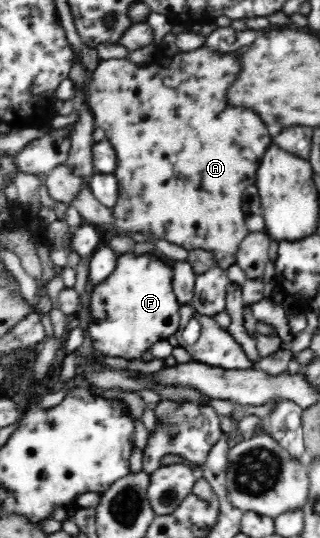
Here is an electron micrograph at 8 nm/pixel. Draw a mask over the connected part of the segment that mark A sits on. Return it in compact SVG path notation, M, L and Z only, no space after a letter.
M208 46L190 52L178 51L167 58L170 64L170 73L168 73L168 67L162 67L162 65L140 66L126 58L113 58L99 62L97 69L90 74L87 84L88 109L92 112L95 125L104 129L105 139L112 144L117 156L117 164L113 171L118 180L117 203L110 208L114 221L108 229L101 232L105 242L112 236L141 233L147 237L153 237L153 239L165 239L168 243L180 245L189 252L192 249L209 251L214 254L220 268L226 269L236 263L240 243L251 232L247 228L247 221L242 210L242 195L249 185L255 183L254 173L258 171L258 161L262 161L262 153L266 153L266 149L272 145L272 141L270 141L272 135L266 133L266 125L262 125L262 119L258 117L258 113L250 113L250 109L234 109L234 106L227 102L228 89L226 89L226 85L230 85L230 81L234 81L234 73L238 73L238 65L234 65L234 57L238 57L238 53L242 53L242 49L226 53L214 51Z

